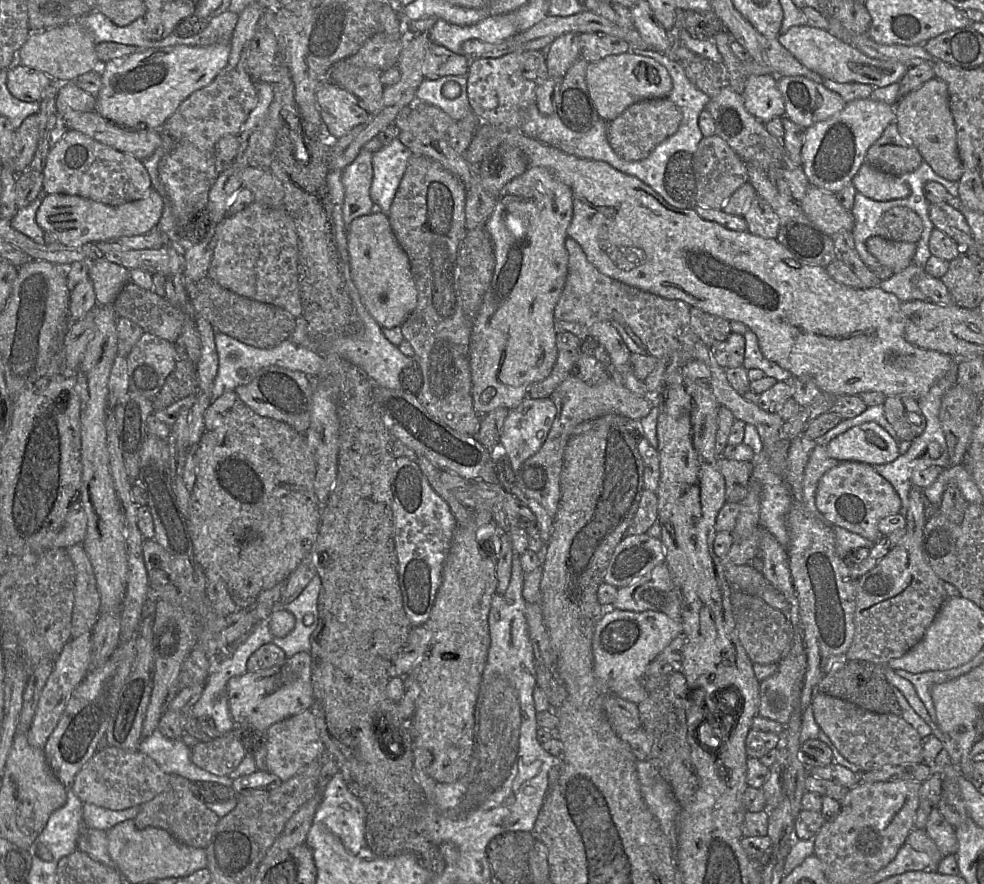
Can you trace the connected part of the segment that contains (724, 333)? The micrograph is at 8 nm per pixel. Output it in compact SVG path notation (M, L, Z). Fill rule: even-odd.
M696 307L690 308L690 326L709 348L727 339L732 332L730 321Z

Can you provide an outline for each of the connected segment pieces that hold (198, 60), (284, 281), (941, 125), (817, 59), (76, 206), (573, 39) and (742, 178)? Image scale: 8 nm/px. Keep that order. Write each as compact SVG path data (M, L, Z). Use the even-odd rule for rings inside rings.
M231 44L175 45L130 53L101 65L102 87L95 111L129 129L160 130L180 104L193 92L212 83L227 66Z
M253 202L218 225L208 276L238 295L275 305L298 318L303 315L299 294L298 242L294 219L284 208L271 209Z
M939 78L929 79L901 96L895 104L895 113L899 133L919 151L934 172L947 180L958 182L962 176L962 162L957 147L947 84Z
M809 25L794 26L786 33L778 35L779 43L808 69L823 79L839 83L862 83L877 87L899 83L908 67L897 61L871 58L850 44L843 42L828 30Z
M153 188L145 198L118 206L105 205L77 195L46 194L36 212L36 222L44 232L55 234L59 242L66 246L111 242L152 231L160 221L163 208L163 199Z
M567 33L560 36L546 51L548 77L563 78L579 57L579 34Z
M717 135L703 137L696 152L693 154L693 172L696 179L696 205L706 208L722 209L731 195L749 181L746 164Z

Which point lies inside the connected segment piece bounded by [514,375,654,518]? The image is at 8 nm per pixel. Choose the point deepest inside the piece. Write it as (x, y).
(539, 478)

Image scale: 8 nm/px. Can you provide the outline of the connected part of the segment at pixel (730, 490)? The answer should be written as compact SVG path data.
M718 459L718 467L726 484L726 502L740 503L748 492L754 462Z

